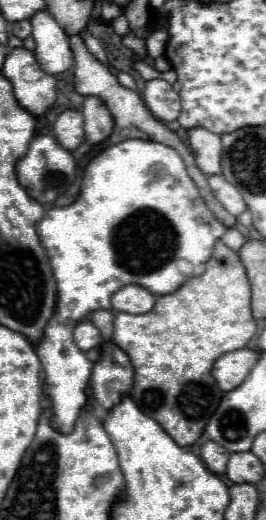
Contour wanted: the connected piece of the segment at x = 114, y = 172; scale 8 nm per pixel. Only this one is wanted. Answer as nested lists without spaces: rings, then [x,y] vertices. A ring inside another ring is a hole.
[[[127,139],[103,149],[87,165],[77,201],[69,207],[51,207],[45,213],[37,223],[37,235],[57,281],[57,309],[45,327],[45,337],[37,347],[37,355],[45,371],[43,393],[51,399],[53,425],[59,431],[69,433],[73,429],[77,413],[87,401],[85,389],[89,387],[93,371],[93,363],[73,341],[73,327],[91,311],[109,309],[111,295],[129,283],[137,283],[153,295],[173,293],[181,283],[205,271],[213,245],[225,231],[227,227],[215,219],[187,175],[181,155],[163,143],[143,139]]]

